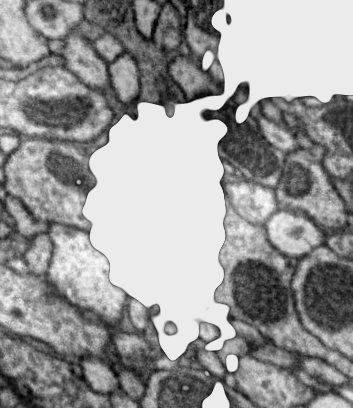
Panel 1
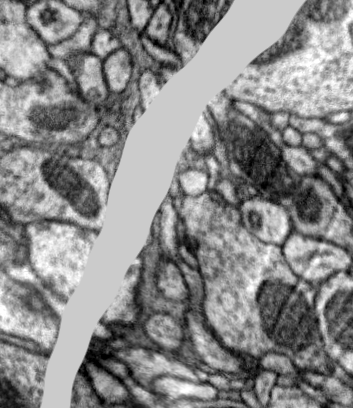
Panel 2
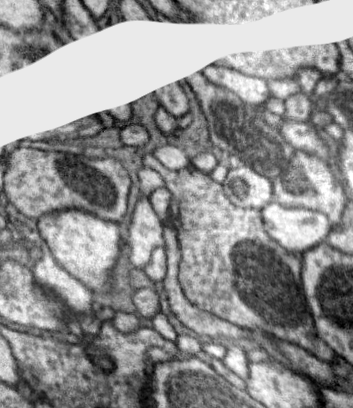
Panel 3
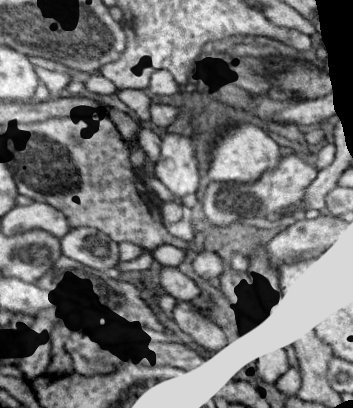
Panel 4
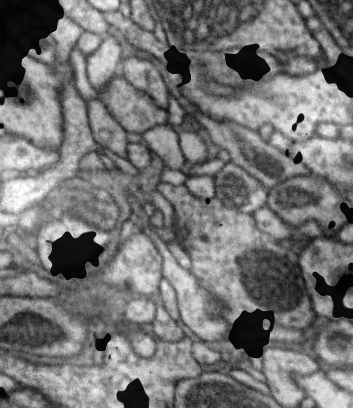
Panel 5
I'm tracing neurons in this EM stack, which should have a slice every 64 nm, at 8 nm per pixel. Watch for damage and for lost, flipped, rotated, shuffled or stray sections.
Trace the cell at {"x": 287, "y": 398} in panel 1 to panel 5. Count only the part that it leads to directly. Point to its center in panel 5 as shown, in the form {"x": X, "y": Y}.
{"x": 280, "y": 366}

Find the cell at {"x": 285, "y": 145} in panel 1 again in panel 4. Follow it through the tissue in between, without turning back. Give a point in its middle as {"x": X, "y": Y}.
{"x": 11, "y": 294}

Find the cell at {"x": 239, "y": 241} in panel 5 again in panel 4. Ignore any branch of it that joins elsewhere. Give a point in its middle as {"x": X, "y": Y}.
{"x": 77, "y": 164}

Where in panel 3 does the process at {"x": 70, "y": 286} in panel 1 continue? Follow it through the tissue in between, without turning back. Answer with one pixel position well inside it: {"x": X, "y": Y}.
{"x": 86, "y": 248}

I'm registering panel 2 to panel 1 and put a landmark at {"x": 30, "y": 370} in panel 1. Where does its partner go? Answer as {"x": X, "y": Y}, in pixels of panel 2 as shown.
{"x": 16, "y": 371}

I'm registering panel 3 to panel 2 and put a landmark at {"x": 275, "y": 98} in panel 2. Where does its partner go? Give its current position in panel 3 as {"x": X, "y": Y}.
{"x": 247, "y": 60}

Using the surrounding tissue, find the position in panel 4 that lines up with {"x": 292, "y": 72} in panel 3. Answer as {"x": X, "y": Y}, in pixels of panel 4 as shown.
{"x": 72, "y": 360}

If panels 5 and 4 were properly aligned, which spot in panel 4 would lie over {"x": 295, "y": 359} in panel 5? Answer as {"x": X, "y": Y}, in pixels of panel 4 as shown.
{"x": 3, "y": 91}

